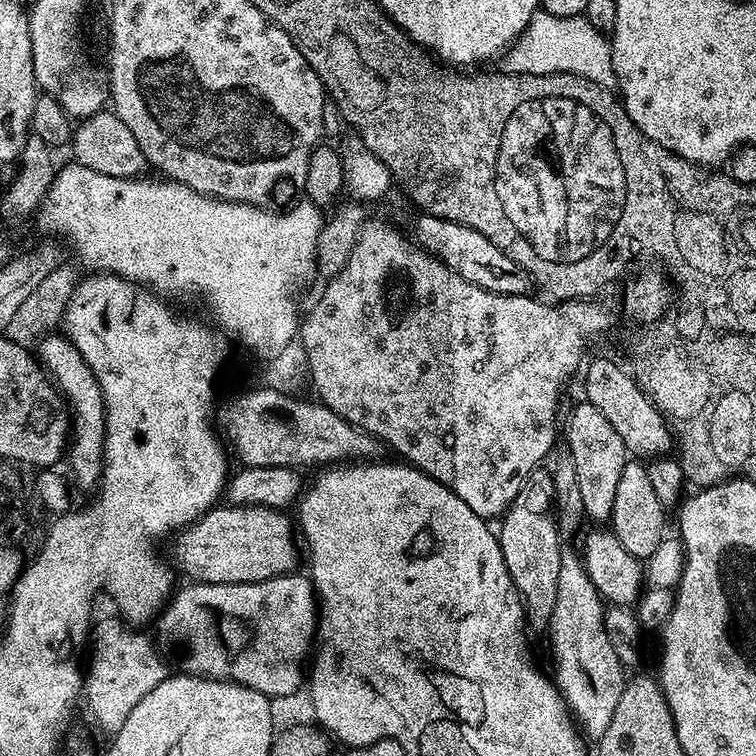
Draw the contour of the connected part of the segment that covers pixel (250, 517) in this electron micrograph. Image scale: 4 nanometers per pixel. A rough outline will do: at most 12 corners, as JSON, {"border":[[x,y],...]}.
{"border":[[257,504],[213,506],[175,537],[202,583],[293,571],[294,520]]}

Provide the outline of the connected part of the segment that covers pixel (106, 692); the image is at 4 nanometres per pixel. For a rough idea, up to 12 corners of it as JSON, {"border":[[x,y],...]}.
{"border":[[121,617],[92,628],[84,698],[113,736],[170,674]]}

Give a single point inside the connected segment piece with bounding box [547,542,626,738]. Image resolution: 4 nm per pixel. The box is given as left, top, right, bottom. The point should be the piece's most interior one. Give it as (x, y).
(589, 675)

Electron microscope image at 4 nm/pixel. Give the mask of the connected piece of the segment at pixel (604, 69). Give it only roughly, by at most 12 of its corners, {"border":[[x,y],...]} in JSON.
{"border":[[543,10],[502,57],[514,76],[616,82],[609,37]]}

